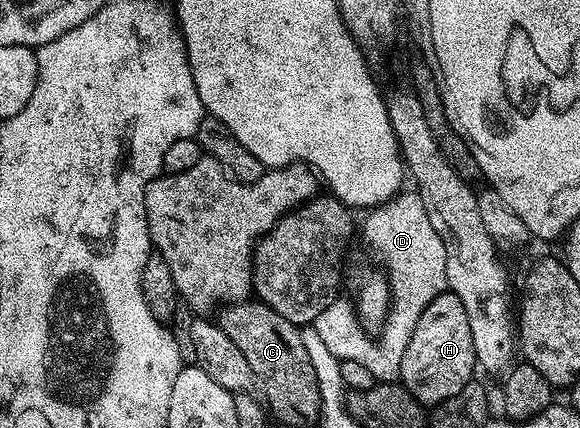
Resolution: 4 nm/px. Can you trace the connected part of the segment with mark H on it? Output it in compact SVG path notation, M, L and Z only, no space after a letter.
M449 289L434 297L421 313L412 339L405 349L399 378L409 394L419 403L434 405L444 403L453 393L461 393L465 385L473 382L471 375L477 371L473 333L465 305Z

